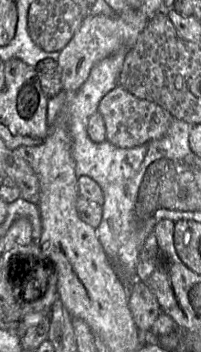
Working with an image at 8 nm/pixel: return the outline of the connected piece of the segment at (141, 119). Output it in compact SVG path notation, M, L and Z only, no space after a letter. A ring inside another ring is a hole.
M116 86L101 99L97 113L103 117L105 123L106 141L125 149L160 139L166 134L174 119L157 104L137 98L121 86Z

